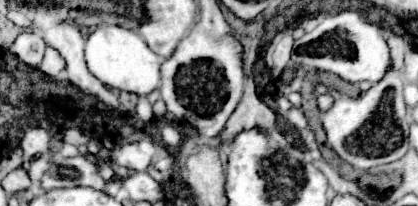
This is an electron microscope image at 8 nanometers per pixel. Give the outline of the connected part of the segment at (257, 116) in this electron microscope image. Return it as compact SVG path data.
M248 75L246 87L244 87L244 97L238 103L236 111L230 115L220 137L224 141L232 141L238 133L254 129L254 127L264 133L272 133L272 129L276 127L276 113L260 101L256 87L254 87L254 79L252 79L252 75Z

